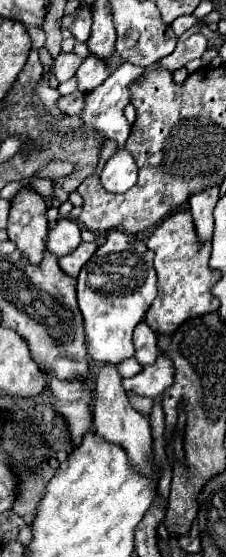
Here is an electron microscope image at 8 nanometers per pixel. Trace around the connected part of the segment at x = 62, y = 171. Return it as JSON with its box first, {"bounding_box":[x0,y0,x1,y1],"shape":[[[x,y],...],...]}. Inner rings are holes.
{"bounding_box":[36,161,74,179],"shape":[[[50,161],[48,165],[44,165],[44,169],[40,169],[40,173],[36,173],[36,177],[48,177],[48,179],[64,179],[74,171],[74,163],[70,161]]]}

